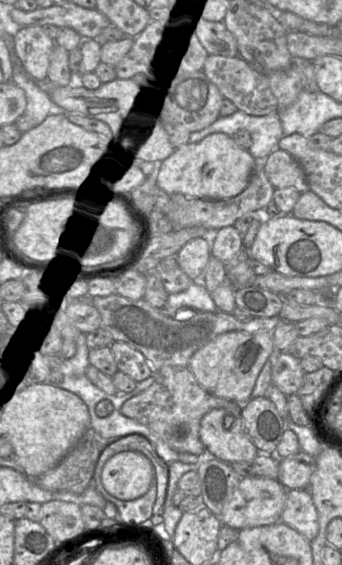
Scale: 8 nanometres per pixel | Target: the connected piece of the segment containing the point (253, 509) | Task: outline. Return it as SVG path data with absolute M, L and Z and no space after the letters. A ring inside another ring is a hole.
M258 476L241 478L230 501L224 506L219 519L222 525L237 531L278 523L285 507L287 491L277 479Z

